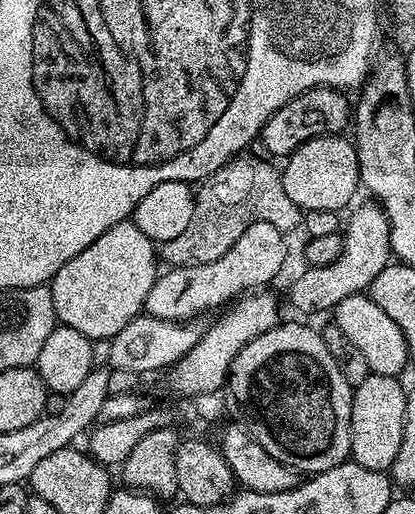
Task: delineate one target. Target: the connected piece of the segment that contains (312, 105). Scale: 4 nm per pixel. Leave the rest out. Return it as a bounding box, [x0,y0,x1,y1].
[260,86,352,159]

